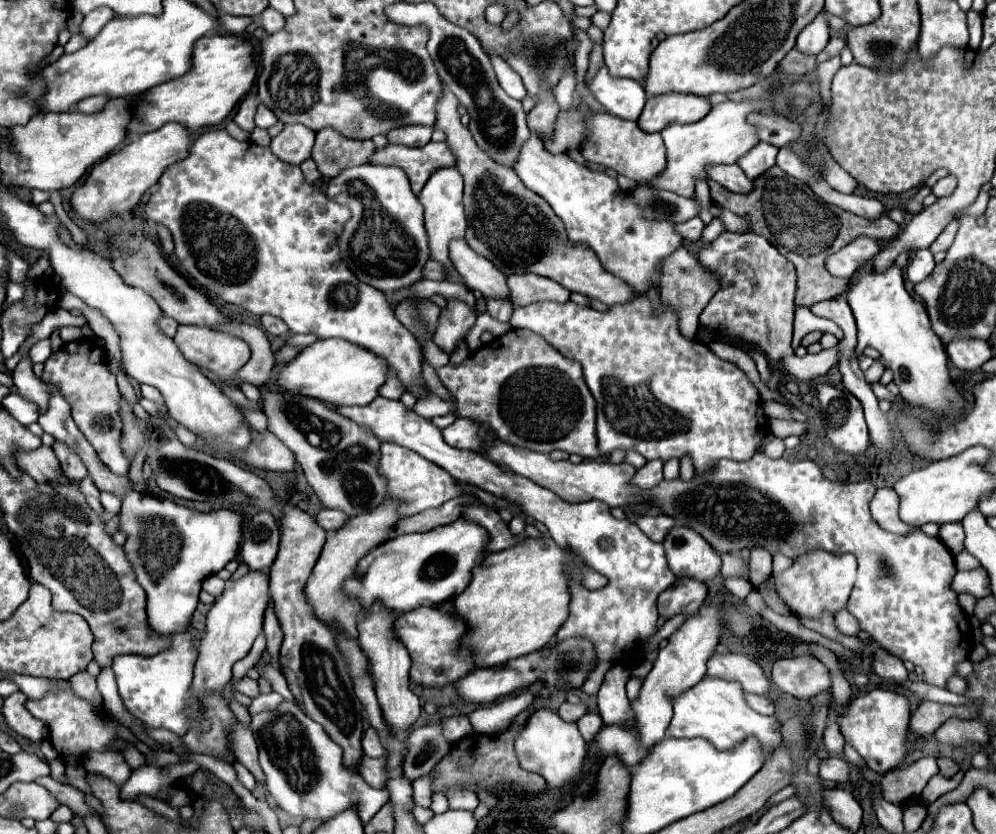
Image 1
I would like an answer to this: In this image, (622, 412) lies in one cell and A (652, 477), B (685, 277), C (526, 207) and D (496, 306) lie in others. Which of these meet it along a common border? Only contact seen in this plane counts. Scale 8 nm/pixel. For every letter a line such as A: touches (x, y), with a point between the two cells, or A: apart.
A: touches (656, 459)
B: touches (676, 320)
C: touches (622, 301)
D: touches (512, 314)

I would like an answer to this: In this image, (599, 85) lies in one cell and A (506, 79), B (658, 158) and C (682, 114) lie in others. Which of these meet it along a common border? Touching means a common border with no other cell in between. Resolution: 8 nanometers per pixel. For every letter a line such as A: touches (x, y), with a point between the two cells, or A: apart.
A: apart
B: touches (620, 117)
C: touches (643, 108)

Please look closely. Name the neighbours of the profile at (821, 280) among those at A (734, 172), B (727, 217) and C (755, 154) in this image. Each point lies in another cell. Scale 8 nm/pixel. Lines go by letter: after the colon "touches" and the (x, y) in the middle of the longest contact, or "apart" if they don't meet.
A: touches (729, 189)
B: touches (738, 215)
C: touches (764, 171)

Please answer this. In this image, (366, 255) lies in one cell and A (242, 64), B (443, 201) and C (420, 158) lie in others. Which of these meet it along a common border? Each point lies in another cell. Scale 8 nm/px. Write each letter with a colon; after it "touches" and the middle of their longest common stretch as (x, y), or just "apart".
A: apart
B: touches (424, 225)
C: touches (401, 169)

